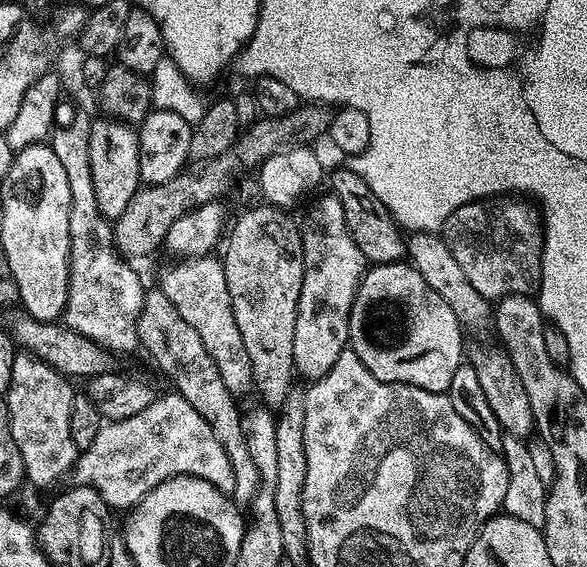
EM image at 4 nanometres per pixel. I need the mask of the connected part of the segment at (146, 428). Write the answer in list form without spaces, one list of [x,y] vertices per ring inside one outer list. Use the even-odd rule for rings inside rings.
[[[170,390],[168,394],[160,394],[148,406],[148,410],[140,410],[140,414],[132,414],[132,418],[123,420],[111,420],[103,423],[100,434],[96,434],[92,446],[81,449],[78,461],[72,469],[72,480],[75,485],[95,488],[104,501],[107,509],[126,508],[133,510],[156,486],[160,486],[172,476],[195,476],[196,478],[214,484],[219,491],[229,493],[234,479],[232,478],[232,466],[228,466],[228,454],[224,454],[224,446],[216,442],[212,429],[196,410],[192,410],[191,404],[179,396],[177,392]]]

